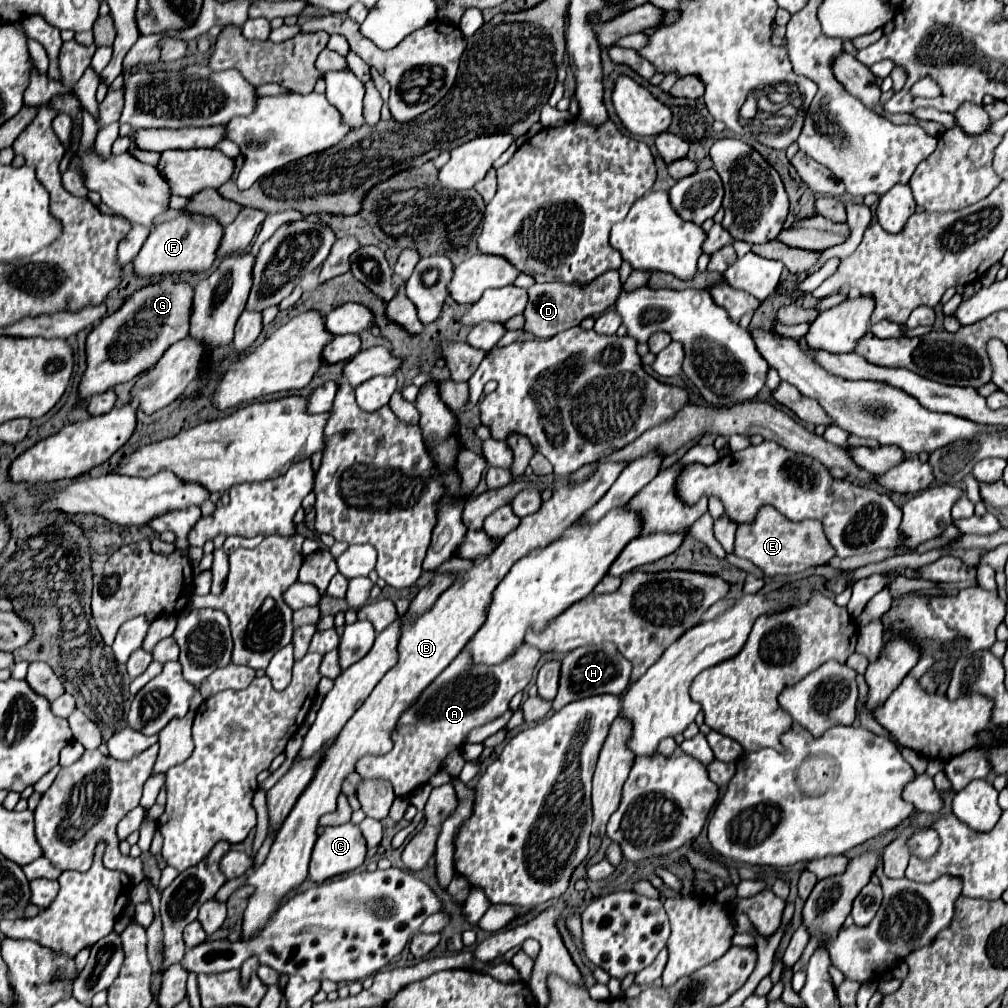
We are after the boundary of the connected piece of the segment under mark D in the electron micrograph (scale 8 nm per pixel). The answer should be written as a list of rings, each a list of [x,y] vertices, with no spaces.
[[[606,272],[606,276],[594,280],[590,288],[566,288],[566,284],[558,282],[536,282],[528,288],[528,304],[524,308],[524,332],[536,338],[552,338],[558,332],[578,326],[588,316],[600,316],[614,306],[620,294],[620,286],[622,284],[618,280],[618,272]]]

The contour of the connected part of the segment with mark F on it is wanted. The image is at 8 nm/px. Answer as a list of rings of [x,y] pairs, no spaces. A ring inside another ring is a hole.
[[[178,216],[170,222],[164,222],[150,232],[142,250],[134,258],[134,270],[140,276],[154,276],[164,272],[186,272],[186,270],[206,272],[216,260],[216,250],[220,246],[222,232],[224,228],[216,220],[196,222],[188,216]]]

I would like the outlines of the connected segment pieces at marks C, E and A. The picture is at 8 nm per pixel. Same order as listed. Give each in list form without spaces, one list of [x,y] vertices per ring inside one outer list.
[[[352,822],[328,826],[320,832],[310,860],[310,880],[324,882],[332,876],[356,870],[366,858],[366,840]]]
[[[764,508],[758,512],[758,520],[754,524],[740,524],[736,530],[736,556],[750,560],[756,568],[764,572],[764,576],[786,576],[798,574],[806,568],[826,564],[834,556],[834,548],[826,540],[822,524],[818,520],[802,520],[790,522],[774,508]]]
[[[528,644],[516,648],[516,652],[502,664],[486,666],[474,664],[468,650],[462,650],[452,664],[420,694],[420,698],[398,718],[390,738],[394,748],[384,756],[366,754],[358,760],[356,772],[362,778],[382,778],[394,786],[396,796],[406,796],[418,786],[426,784],[434,772],[440,770],[444,758],[464,746],[464,738],[472,728],[502,716],[514,698],[532,680],[534,666],[540,660],[540,650]]]

